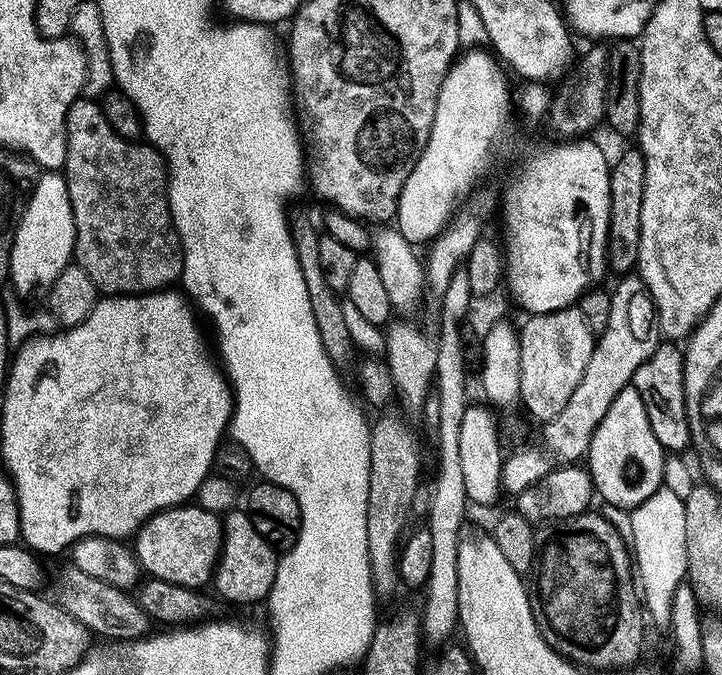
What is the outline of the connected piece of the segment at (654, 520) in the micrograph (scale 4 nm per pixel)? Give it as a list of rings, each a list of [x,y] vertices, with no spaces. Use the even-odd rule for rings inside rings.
[[[661,486],[646,502],[633,509],[630,516],[630,546],[642,604],[647,617],[664,628],[670,623],[677,588],[685,581],[688,573],[684,500],[672,490]]]

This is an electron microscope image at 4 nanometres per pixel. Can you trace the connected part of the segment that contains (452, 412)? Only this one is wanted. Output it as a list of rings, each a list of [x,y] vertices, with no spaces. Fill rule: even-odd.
[[[457,270],[450,278],[450,286],[444,297],[438,300],[440,306],[440,332],[436,334],[437,366],[434,386],[438,394],[438,442],[440,444],[440,468],[430,502],[427,531],[433,539],[433,565],[430,566],[430,578],[425,584],[426,602],[421,609],[421,633],[423,639],[435,646],[445,640],[459,625],[458,610],[458,570],[457,554],[460,549],[460,537],[464,532],[466,508],[470,506],[463,481],[462,465],[459,464],[459,431],[462,419],[470,400],[466,398],[466,358],[462,340],[462,324],[468,314],[468,307],[474,303],[470,290],[470,278],[467,271]]]

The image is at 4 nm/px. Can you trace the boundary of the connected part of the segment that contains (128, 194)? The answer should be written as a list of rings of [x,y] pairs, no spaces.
[[[81,103],[76,111],[70,116],[71,123],[81,124],[81,128],[69,131],[68,141],[66,142],[66,158],[62,175],[64,181],[68,183],[68,193],[70,194],[70,206],[74,210],[74,226],[76,227],[76,250],[74,253],[74,263],[82,270],[86,270],[86,274],[90,274],[90,282],[94,282],[97,293],[104,296],[142,296],[145,292],[158,292],[168,290],[173,287],[172,284],[181,279],[184,274],[184,248],[180,244],[180,239],[176,233],[176,227],[172,221],[170,214],[170,206],[168,205],[168,174],[163,156],[156,151],[155,148],[144,142],[137,142],[135,139],[127,136],[120,136],[114,130],[114,126],[110,126],[110,122],[106,122],[104,115],[96,116],[97,128],[92,125],[92,108],[88,104]]]

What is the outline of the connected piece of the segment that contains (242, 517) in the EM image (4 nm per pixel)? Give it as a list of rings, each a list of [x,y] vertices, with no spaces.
[[[233,510],[223,517],[224,547],[220,550],[220,561],[216,564],[214,585],[216,592],[232,604],[256,604],[267,601],[278,574],[277,549],[262,534],[248,516],[247,511]]]

